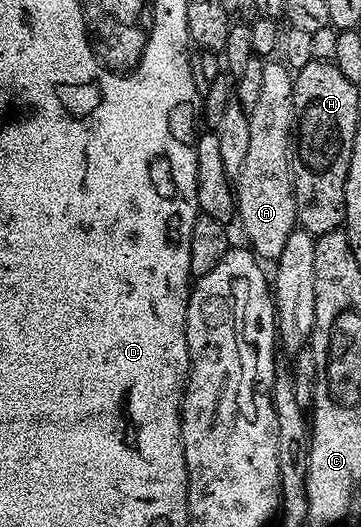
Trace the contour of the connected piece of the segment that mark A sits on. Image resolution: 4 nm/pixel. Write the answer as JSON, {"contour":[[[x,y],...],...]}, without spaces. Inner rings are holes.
{"contour":[[[269,61],[265,63],[263,69],[263,85],[261,87],[259,102],[255,105],[255,109],[249,112],[249,140],[247,141],[247,158],[243,161],[243,169],[240,175],[235,179],[235,194],[237,197],[237,214],[236,218],[241,219],[241,227],[245,230],[245,235],[249,238],[248,246],[254,255],[262,261],[275,261],[279,257],[279,253],[283,253],[283,245],[287,245],[287,237],[291,237],[291,233],[298,226],[297,222],[297,206],[295,205],[295,197],[293,196],[293,177],[291,174],[291,132],[293,125],[293,76],[294,72],[286,67],[284,62]]]}

